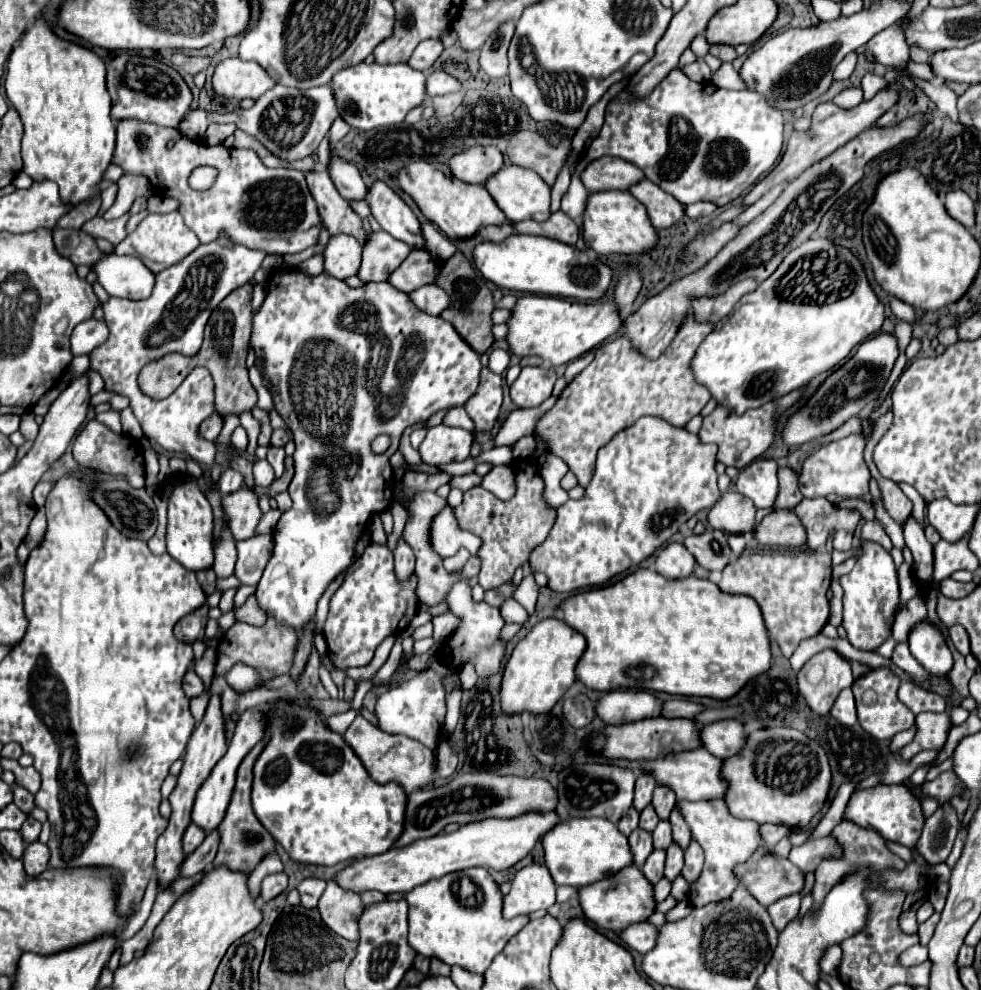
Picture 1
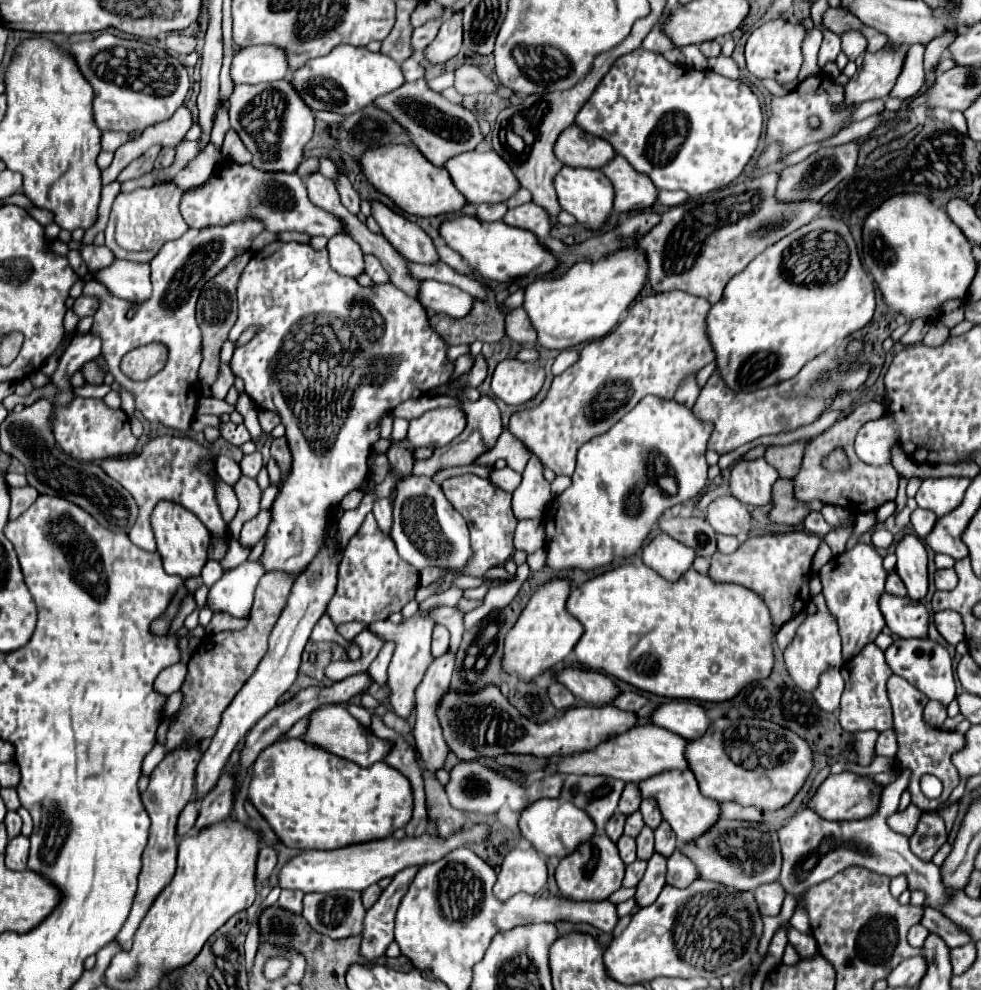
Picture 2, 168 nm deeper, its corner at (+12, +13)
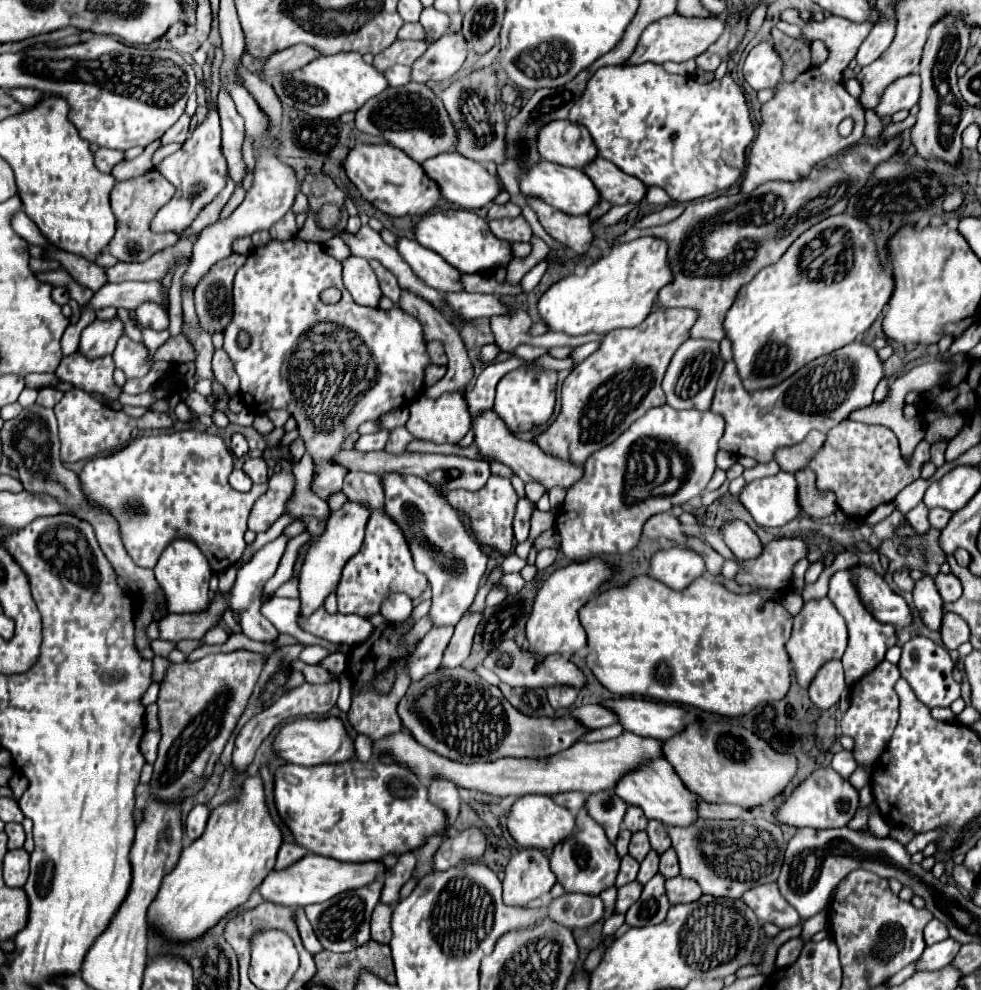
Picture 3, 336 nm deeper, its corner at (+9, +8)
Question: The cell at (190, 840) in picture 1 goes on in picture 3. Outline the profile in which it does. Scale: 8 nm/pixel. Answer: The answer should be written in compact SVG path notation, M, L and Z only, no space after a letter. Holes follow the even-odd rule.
M198 804L198 806L194 806L194 808L190 810L190 814L188 814L188 818L186 818L186 824L184 824L186 836L188 836L190 840L196 840L196 838L202 836L204 828L206 828L206 822L208 822L208 814L210 814L210 810L208 810L208 806L204 806L204 804Z

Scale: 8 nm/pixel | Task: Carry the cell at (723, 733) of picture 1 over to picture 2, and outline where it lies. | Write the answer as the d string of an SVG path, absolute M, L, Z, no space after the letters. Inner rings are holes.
M687 701L663 703L651 715L651 721L653 721L653 725L665 727L689 741L705 735L705 731L709 729L709 723L711 723L705 707L701 707L699 703L687 703Z

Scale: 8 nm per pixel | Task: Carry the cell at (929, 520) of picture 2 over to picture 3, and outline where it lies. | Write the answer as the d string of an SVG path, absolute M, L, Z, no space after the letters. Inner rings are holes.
M932 508L930 510L930 524L932 524L932 528L938 528L938 530L942 530L948 522L950 522L950 518L952 518L952 512L948 512L948 510L944 510L944 508Z

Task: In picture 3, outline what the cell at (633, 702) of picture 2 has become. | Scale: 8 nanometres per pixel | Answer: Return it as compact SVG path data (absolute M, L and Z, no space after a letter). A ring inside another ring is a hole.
M600 704L574 708L574 710L570 712L570 716L572 716L576 722L580 722L584 728L588 728L588 730L598 730L598 728L604 728L604 726L610 726L610 724L618 722L616 716L614 716L610 710L606 710L604 706L600 708Z

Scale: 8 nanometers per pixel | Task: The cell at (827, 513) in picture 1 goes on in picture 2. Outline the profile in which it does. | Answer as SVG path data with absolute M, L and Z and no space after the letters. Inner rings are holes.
M811 511L811 513L805 517L803 525L805 525L805 529L807 529L809 533L815 533L815 535L819 535L819 537L827 535L827 533L833 529L833 527L829 527L829 525L825 523L821 511Z

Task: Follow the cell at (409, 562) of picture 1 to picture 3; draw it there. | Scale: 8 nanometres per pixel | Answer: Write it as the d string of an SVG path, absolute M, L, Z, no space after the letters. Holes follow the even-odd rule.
M348 472L344 478L342 492L348 496L348 500L366 504L370 510L384 508L384 490L380 484L380 478L368 472Z

